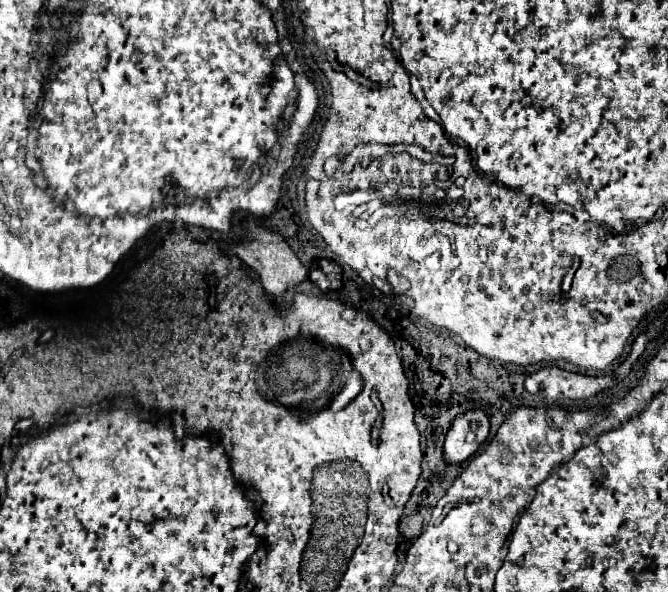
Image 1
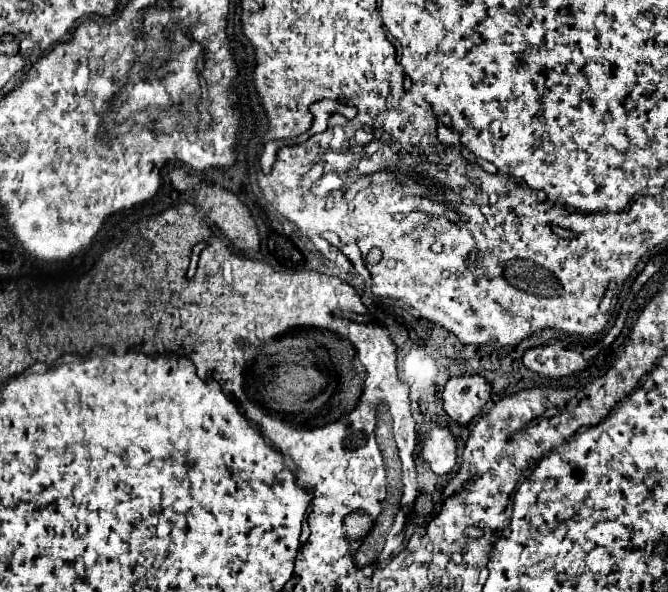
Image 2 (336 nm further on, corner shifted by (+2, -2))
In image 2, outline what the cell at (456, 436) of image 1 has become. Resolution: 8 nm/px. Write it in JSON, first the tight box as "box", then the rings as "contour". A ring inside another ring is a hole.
{"box":[443,376,491,426],"contour":[[[481,376],[451,378],[443,390],[443,406],[451,420],[465,426],[481,414],[491,396],[491,386]]]}

